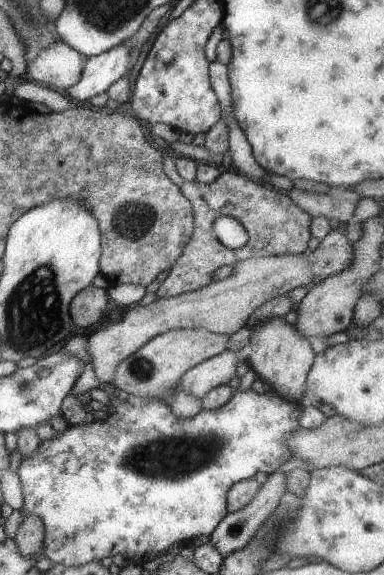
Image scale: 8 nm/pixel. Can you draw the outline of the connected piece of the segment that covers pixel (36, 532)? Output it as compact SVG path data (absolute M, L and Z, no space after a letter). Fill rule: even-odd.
M24 512L23 515L25 516L24 522L20 526L20 529L18 530L16 539L18 540L19 546L21 547L21 550L23 551L23 554L25 556L39 557L46 549L46 544L47 544L46 522L43 522L43 518L41 518L41 516L26 516Z

